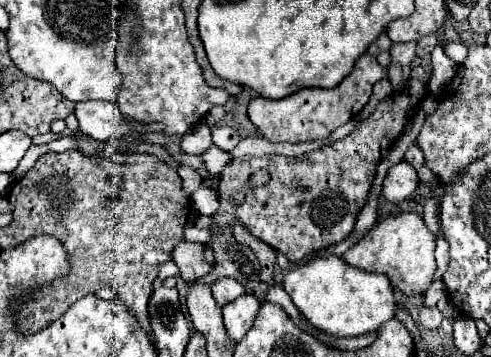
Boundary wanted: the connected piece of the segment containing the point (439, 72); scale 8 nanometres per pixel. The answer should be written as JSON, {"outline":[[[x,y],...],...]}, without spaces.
{"outline":[[[439,44],[431,52],[431,62],[433,62],[433,74],[429,78],[429,92],[435,94],[439,86],[447,84],[453,78],[453,74],[457,72],[457,64],[445,56],[443,46]]]}

